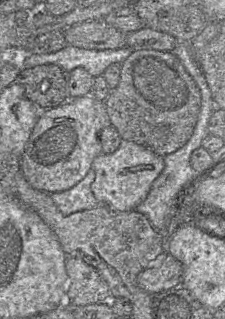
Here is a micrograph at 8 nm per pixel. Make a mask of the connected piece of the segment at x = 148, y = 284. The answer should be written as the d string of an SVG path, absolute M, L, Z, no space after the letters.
M165 251L149 267L139 273L138 286L151 295L183 286L183 265Z

